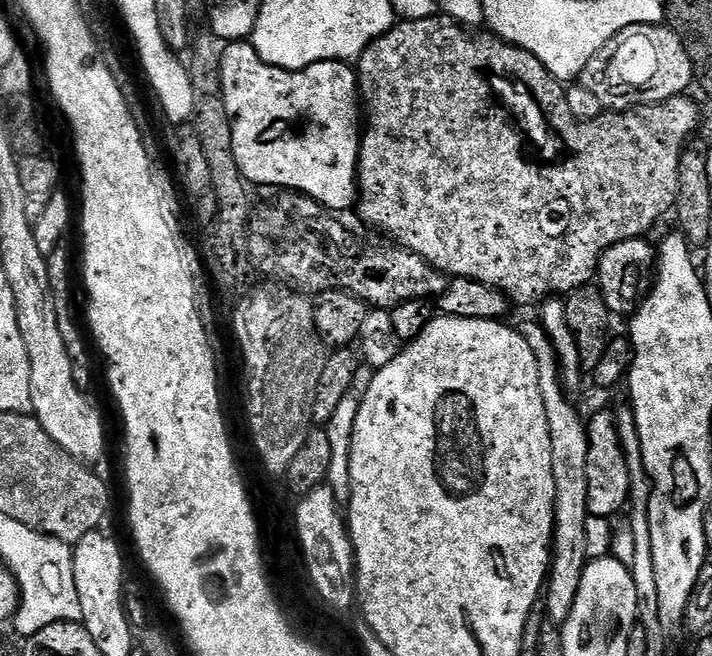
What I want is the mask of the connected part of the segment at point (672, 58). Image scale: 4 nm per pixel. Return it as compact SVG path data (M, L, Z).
M659 23L630 25L623 28L614 38L610 38L610 42L606 42L606 46L602 46L602 50L598 50L598 54L594 54L594 58L590 58L590 62L580 73L578 80L597 95L598 102L602 102L605 110L627 112L629 108L661 104L664 100L685 95L691 84L693 87L694 73L692 60L688 56L688 51L684 49L680 35L671 27Z

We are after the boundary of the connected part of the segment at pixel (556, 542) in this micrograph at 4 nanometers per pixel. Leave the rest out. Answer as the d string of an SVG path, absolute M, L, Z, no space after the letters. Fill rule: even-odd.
M533 322L526 325L522 328L522 335L530 350L534 350L534 358L538 362L538 378L542 386L542 402L546 406L546 422L550 426L550 454L554 465L555 522L552 534L552 562L549 565L544 603L546 602L548 618L553 623L563 624L573 609L582 574L589 561L586 535L590 502L590 481L586 479L588 425L585 417L580 417L579 410L568 401L569 393L562 383L562 369L556 355L556 347L552 345L552 339L548 337L548 331L543 324Z

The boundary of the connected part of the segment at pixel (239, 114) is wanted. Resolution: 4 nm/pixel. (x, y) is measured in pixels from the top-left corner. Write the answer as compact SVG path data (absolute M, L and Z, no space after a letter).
M232 42L227 45L228 49L223 49L222 58L221 58L221 86L224 88L225 104L226 110L229 112L229 118L232 120L232 130L233 130L233 154L234 158L237 159L237 165L240 167L240 173L243 176L244 180L247 181L249 185L253 184L269 184L272 188L284 188L280 190L291 190L296 194L303 194L308 197L310 200L317 200L323 208L328 209L329 212L333 214L341 214L347 208L355 209L358 204L358 181L356 179L356 171L358 170L358 162L360 161L360 137L362 135L362 97L358 87L358 76L355 71L352 72L347 63L338 61L338 60L324 60L318 61L316 64L311 65L306 69L298 69L296 71L288 71L282 68L275 68L270 66L265 60L259 56L256 52L256 48L250 42Z

